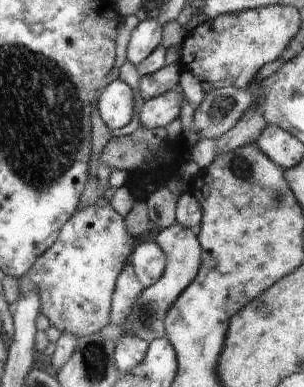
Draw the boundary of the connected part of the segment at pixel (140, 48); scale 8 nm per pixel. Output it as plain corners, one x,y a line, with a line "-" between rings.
158,19
136,21
131,38
127,45
126,58
131,64
141,64
145,59
161,45
162,27

